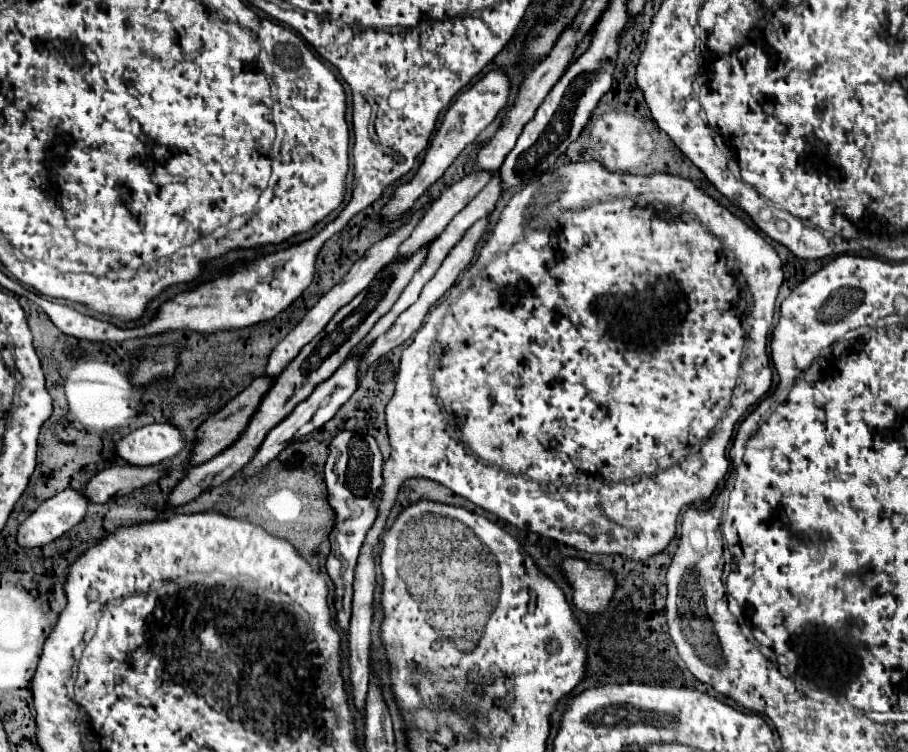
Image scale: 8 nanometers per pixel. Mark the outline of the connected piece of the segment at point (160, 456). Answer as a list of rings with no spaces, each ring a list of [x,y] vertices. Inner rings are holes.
[[[148,424],[114,444],[114,454],[132,466],[158,464],[184,448],[178,428],[170,424]]]

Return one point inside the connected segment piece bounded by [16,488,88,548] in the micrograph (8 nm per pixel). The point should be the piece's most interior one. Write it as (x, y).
(51, 519)

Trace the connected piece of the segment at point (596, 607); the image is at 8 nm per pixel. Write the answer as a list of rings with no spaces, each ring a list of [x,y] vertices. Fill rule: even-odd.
[[[568,558],[564,560],[564,574],[574,588],[576,608],[588,614],[600,614],[606,610],[616,582],[608,570],[602,566],[590,566],[584,560]]]

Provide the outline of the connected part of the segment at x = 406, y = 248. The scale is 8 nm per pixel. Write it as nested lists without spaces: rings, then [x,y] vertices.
[[[480,172],[480,176],[464,176],[460,182],[450,186],[440,194],[440,198],[426,210],[426,214],[420,218],[420,222],[414,226],[412,234],[400,244],[396,258],[410,258],[414,252],[418,252],[424,244],[432,242],[446,226],[448,222],[484,188],[488,182],[490,172]]]

